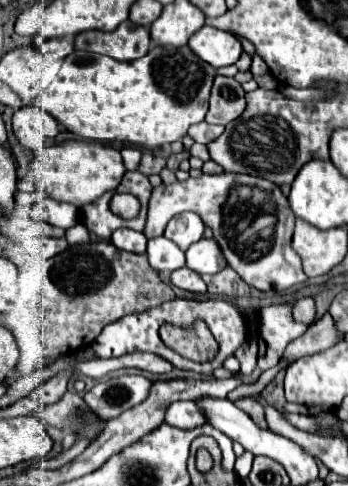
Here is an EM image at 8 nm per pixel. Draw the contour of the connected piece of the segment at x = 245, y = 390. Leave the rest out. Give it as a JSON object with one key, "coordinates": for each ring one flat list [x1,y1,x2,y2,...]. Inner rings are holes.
{"coordinates":[[281,362,278,365,276,365,276,367,273,367,263,372,256,383,241,385,232,392,230,392,226,398,234,403,236,400,240,398,260,394,260,392,262,392,265,389,268,383,270,383,270,381,274,379,274,377,277,375,280,369,282,369]]}

